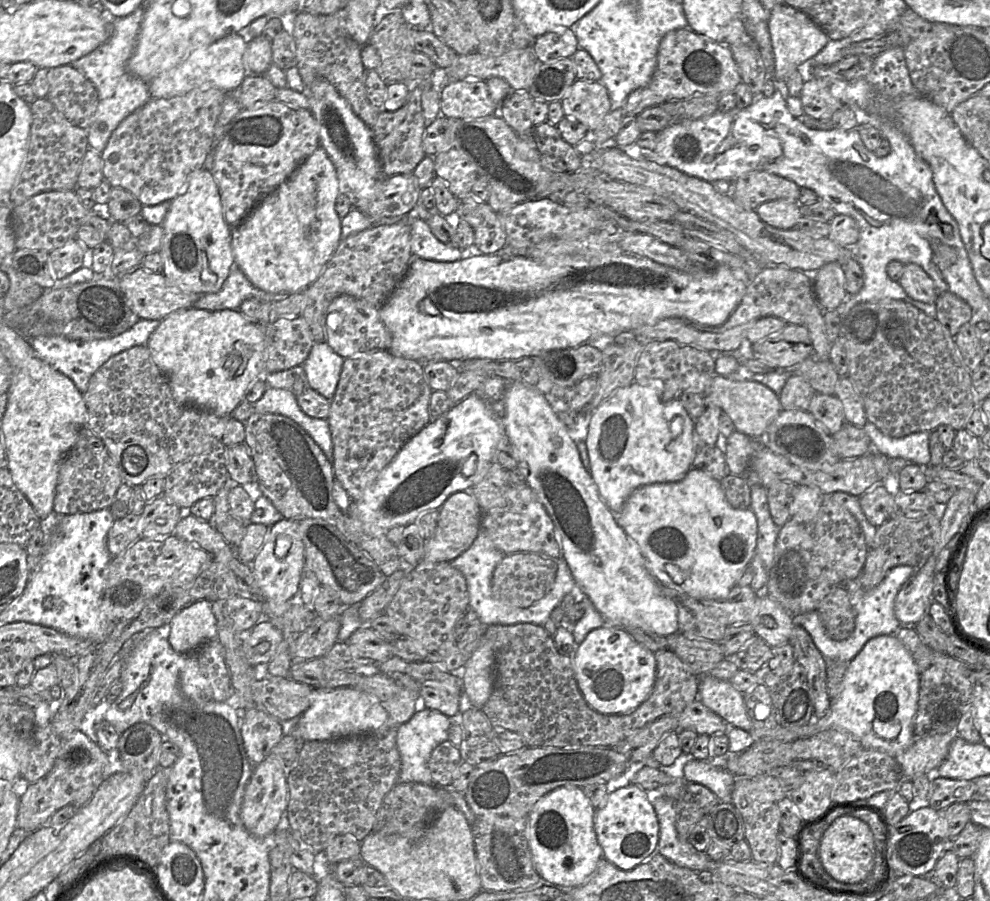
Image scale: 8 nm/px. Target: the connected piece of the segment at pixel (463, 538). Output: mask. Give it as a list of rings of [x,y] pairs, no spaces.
[[[471,490],[452,494],[439,509],[439,519],[435,534],[426,540],[423,561],[451,562],[466,551],[475,540],[481,528],[482,510]]]

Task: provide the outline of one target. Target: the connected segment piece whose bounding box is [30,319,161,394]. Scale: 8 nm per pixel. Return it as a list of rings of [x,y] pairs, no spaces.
[[[140,319],[131,328],[118,336],[91,341],[69,340],[62,336],[39,336],[30,340],[35,353],[52,368],[73,381],[83,394],[88,389],[92,375],[111,357],[134,346],[145,345],[161,320]]]

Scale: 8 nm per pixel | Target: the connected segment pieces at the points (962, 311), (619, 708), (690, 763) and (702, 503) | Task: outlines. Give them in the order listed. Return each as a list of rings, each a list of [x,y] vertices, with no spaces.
[[[938,292],[936,304],[936,319],[955,337],[960,328],[969,322],[974,322],[974,314],[968,303],[950,292]]]
[[[605,624],[588,633],[583,642],[576,645],[572,655],[578,687],[586,702],[603,714],[625,714],[638,707],[649,696],[656,678],[655,653],[636,642],[621,627]]]
[[[691,758],[685,763],[684,778],[710,789],[722,802],[731,802],[736,777],[724,768],[717,768],[707,760]]]
[[[692,467],[680,481],[672,483],[654,483],[637,488],[626,500],[621,511],[615,515],[619,525],[623,528],[630,540],[637,546],[643,557],[644,566],[656,581],[666,587],[684,592],[699,601],[726,599],[732,588],[736,586],[743,569],[747,564],[751,564],[751,559],[756,554],[758,526],[754,512],[751,509],[736,509],[732,507],[725,497],[720,482],[703,470],[697,468]]]

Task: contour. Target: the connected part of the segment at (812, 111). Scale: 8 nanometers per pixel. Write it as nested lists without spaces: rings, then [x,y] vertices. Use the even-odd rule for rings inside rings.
[[[814,77],[806,78],[799,97],[804,113],[816,120],[831,119],[834,112],[845,106],[830,93],[826,80]]]

